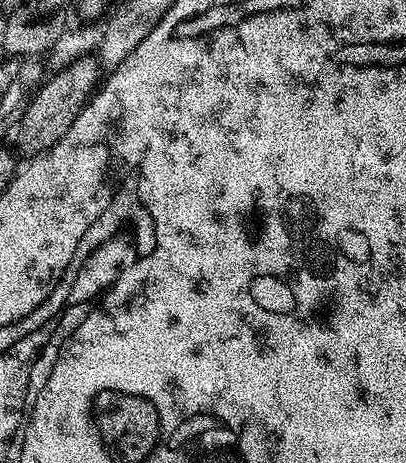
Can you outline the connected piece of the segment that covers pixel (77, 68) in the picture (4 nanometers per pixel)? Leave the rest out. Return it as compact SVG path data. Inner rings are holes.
M90 54L80 56L66 68L56 69L52 73L53 77L49 81L46 79L28 97L27 103L19 112L21 129L17 132L18 146L23 151L29 152L28 154L45 152L51 146L55 146L55 142L59 142L59 138L63 138L63 134L67 134L67 130L71 130L71 122L75 122L75 118L79 118L79 114L89 102L89 97L97 91L102 83L103 71L101 72L101 68L103 69L102 61L96 55Z

